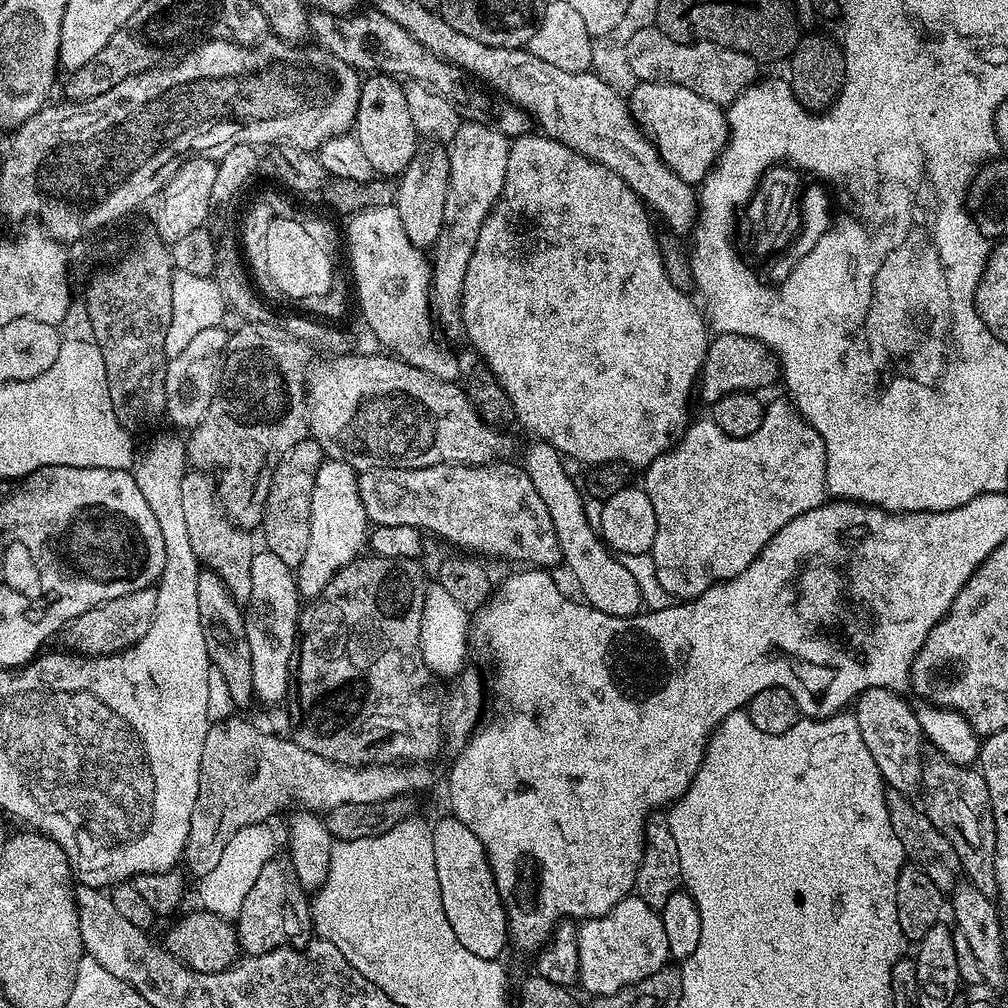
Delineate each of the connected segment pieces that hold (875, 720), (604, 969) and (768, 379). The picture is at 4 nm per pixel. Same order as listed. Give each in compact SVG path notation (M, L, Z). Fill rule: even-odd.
M871 688L856 697L854 715L858 730L862 730L862 742L866 742L866 750L870 750L870 758L874 758L885 785L893 792L912 798L915 792L917 795L921 791L926 741L916 717L916 708L908 705L904 698L889 688Z
M630 894L618 906L614 906L604 916L588 918L579 925L576 933L576 945L578 946L578 966L580 967L579 987L592 992L596 996L614 994L634 982L642 982L642 978L650 978L662 967L669 963L670 957L666 946L666 930L662 930L662 918L657 909L646 906L642 898Z
M722 333L709 343L698 381L698 396L705 400L705 405L711 406L731 392L759 393L760 388L770 387L775 380L777 383L781 372L777 357L767 345L759 344L754 338Z

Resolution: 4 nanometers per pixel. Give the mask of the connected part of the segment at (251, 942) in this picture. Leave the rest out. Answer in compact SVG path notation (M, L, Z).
M273 855L262 866L254 886L246 894L240 915L235 917L234 927L241 949L250 956L261 956L285 946L301 949L308 945L313 931L310 896L298 882L298 874L287 855Z

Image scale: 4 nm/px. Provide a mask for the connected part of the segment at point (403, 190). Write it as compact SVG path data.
M440 146L428 147L432 148L417 147L410 166L400 173L394 205L398 216L402 218L406 238L410 238L410 242L414 242L414 246L421 250L431 249L442 230L442 213L446 207L446 190L450 182L450 158L447 151Z

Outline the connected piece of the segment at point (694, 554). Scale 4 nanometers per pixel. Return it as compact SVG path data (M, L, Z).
M787 399L767 405L762 426L746 438L728 436L711 420L691 423L684 435L643 469L642 487L654 506L656 529L650 553L662 590L677 601L694 600L710 586L732 580L798 514L819 508L826 500L826 446Z

